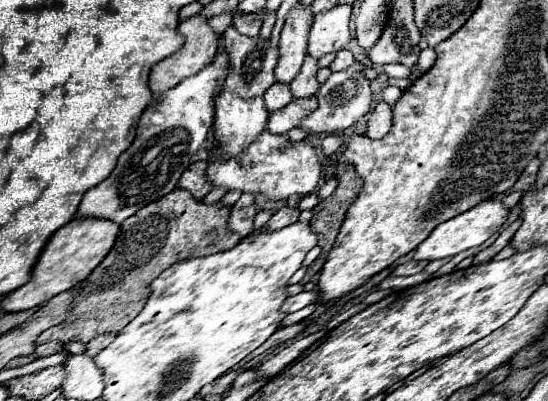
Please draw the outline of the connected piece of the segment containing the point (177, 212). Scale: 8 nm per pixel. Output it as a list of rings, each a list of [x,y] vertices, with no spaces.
[[[173,189],[169,195],[145,205],[141,211],[121,223],[121,233],[115,241],[115,247],[89,275],[89,289],[77,297],[77,309],[73,309],[73,317],[69,317],[65,325],[47,329],[39,337],[39,343],[67,343],[73,339],[89,343],[93,337],[103,333],[117,335],[131,319],[139,315],[143,301],[149,297],[151,281],[157,279],[169,265],[183,261],[185,257],[203,257],[237,245],[241,237],[227,229],[229,215],[229,205],[205,205],[183,189]]]

